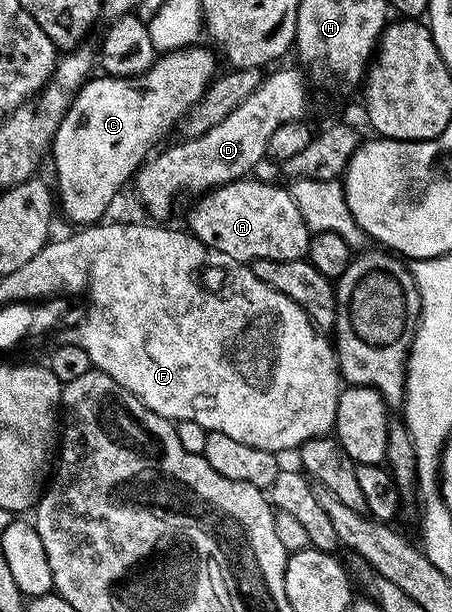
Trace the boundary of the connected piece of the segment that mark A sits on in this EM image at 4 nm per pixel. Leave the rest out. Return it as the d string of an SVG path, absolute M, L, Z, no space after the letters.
M252 180L231 181L203 194L188 213L187 232L198 238L205 250L213 249L229 257L232 263L251 263L258 259L305 260L310 230L291 192L268 181Z

